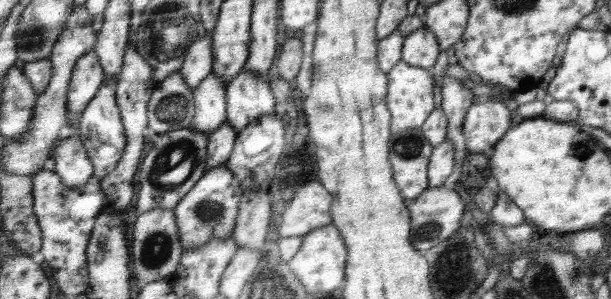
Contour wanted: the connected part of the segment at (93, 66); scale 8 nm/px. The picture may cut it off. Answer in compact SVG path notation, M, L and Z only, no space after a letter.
M95 51L89 52L78 60L67 94L68 119L76 124L77 129L87 104L98 94L104 80L103 67Z

